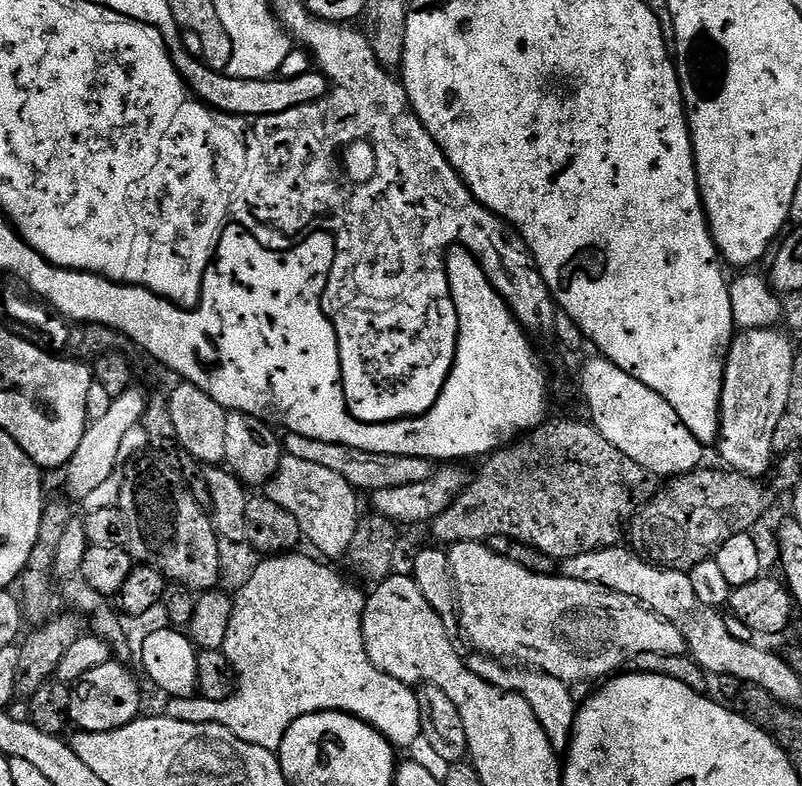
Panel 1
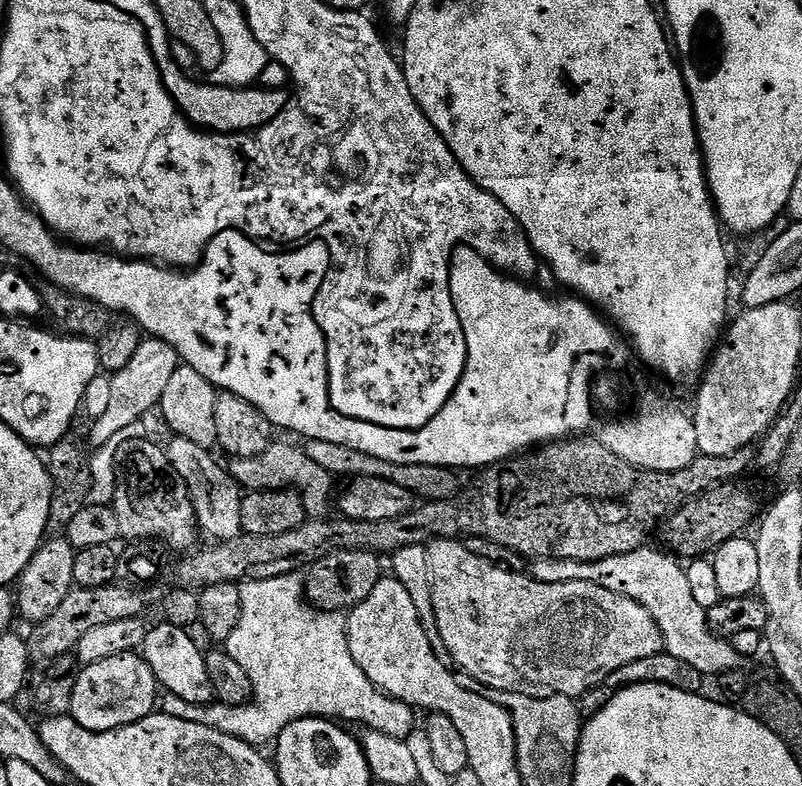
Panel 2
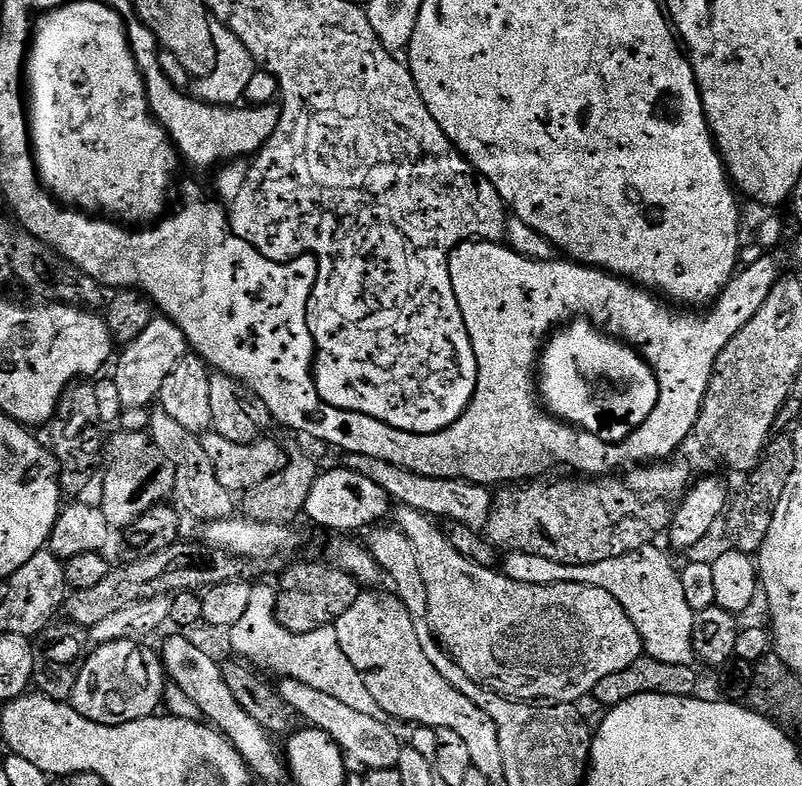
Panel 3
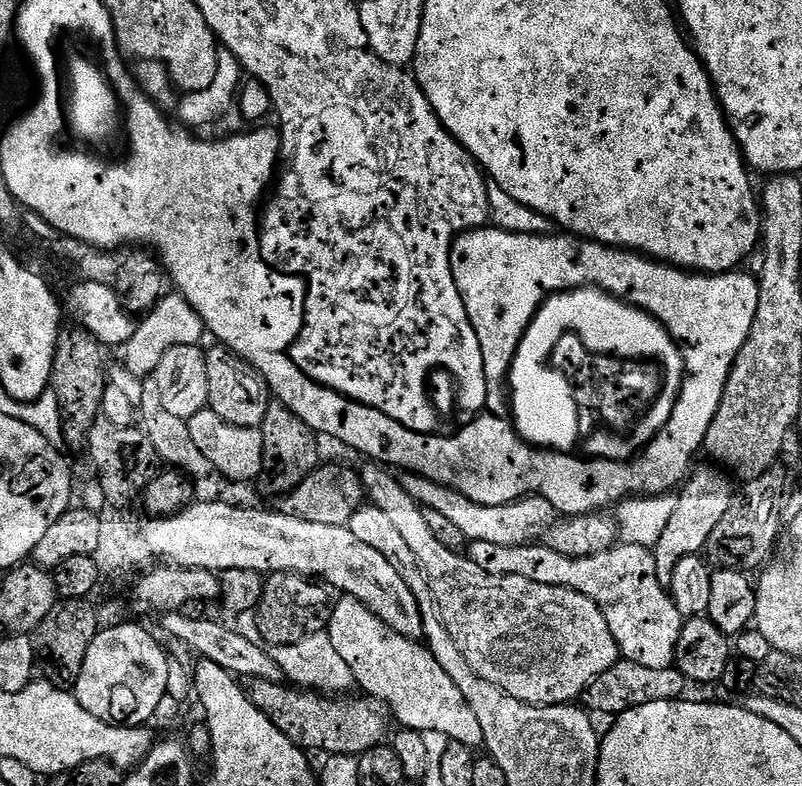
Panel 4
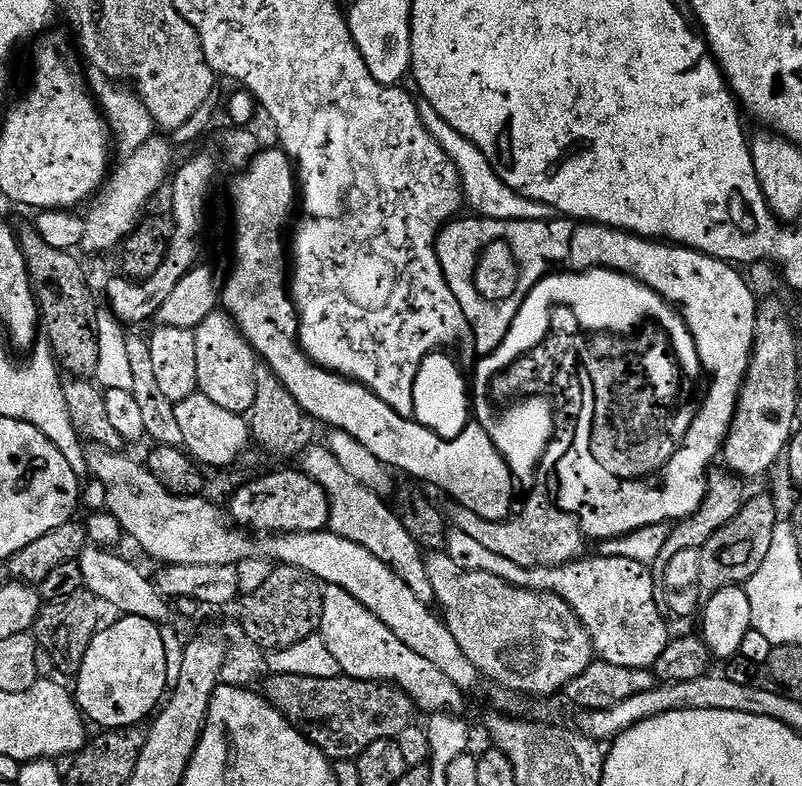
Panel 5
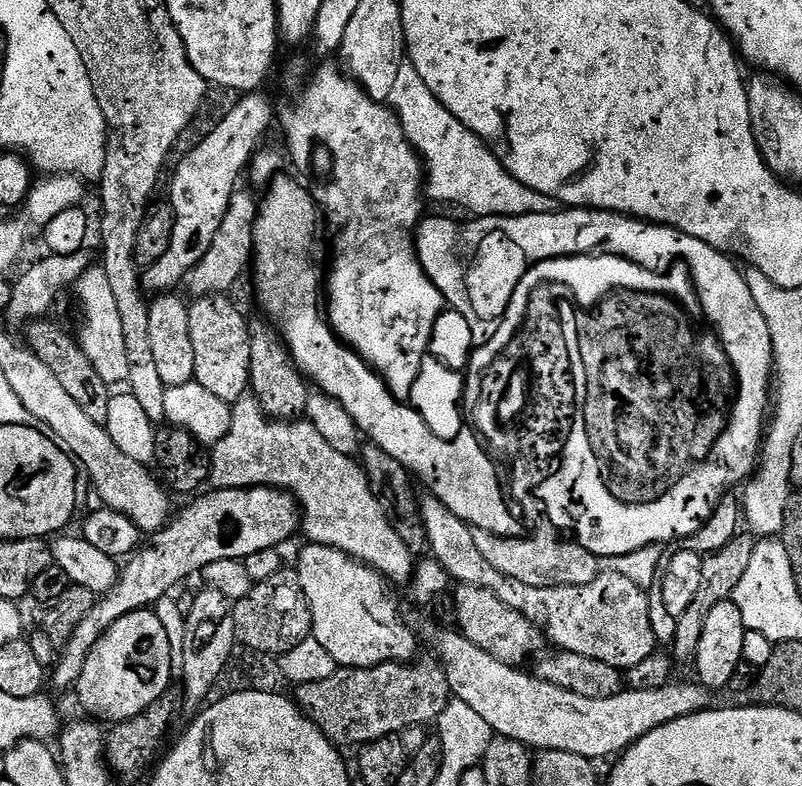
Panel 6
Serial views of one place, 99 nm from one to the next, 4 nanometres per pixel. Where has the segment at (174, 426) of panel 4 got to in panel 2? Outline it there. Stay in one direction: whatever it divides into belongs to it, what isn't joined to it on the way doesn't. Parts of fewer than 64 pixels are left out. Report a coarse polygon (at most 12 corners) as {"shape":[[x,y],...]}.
{"shape":[[178,435],[170,466],[216,542],[243,532],[244,496],[207,448]]}

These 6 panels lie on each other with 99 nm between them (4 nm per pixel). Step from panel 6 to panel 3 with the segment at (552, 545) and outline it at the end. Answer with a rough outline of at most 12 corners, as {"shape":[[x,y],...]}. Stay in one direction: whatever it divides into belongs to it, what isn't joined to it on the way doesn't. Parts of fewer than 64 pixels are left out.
{"shape":[[348,454],[397,505],[483,529],[494,496],[468,480]]}

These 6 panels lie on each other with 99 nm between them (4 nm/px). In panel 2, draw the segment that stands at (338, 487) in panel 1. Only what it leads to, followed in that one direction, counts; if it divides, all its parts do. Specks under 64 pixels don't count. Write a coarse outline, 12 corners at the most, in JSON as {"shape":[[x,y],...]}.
{"shape":[[273,443],[233,459],[248,492],[295,490],[309,517],[329,515],[334,477],[303,447]]}

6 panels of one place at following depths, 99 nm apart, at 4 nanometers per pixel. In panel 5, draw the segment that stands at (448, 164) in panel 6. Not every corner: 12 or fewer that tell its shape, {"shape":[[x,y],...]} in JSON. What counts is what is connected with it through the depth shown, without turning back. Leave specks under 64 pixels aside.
{"shape":[[421,103],[426,130],[454,162],[464,199],[486,220],[546,222],[554,206],[510,190],[474,142]]}

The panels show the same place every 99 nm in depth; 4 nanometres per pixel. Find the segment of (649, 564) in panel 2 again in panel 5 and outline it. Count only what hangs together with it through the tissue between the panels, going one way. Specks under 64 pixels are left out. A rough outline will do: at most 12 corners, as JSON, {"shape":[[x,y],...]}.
{"shape":[[448,533],[462,570],[552,592],[595,655],[651,669],[670,639],[649,565],[593,554],[523,568]]}

